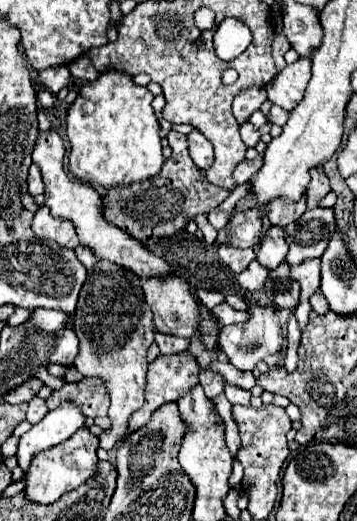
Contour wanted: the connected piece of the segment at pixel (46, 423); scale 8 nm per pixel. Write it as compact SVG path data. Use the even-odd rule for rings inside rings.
M66 403L50 411L42 421L32 425L32 429L20 437L18 451L16 451L18 467L24 473L28 473L30 461L36 453L66 441L70 435L74 435L82 427L84 427L84 415L80 413L76 405Z

